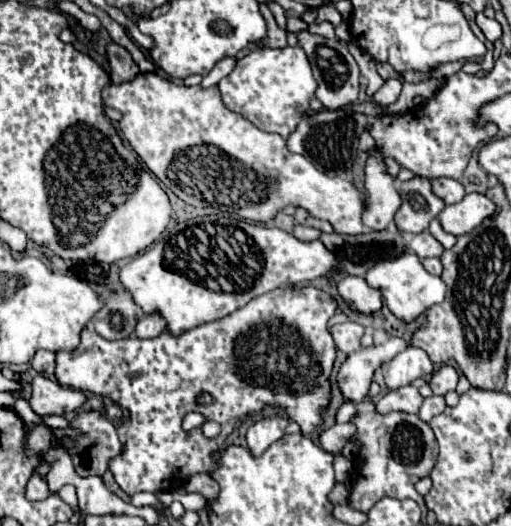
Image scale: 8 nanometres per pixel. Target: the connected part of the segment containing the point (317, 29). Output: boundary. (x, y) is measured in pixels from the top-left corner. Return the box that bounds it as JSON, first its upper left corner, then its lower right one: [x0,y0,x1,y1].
[308,22,335,39]

